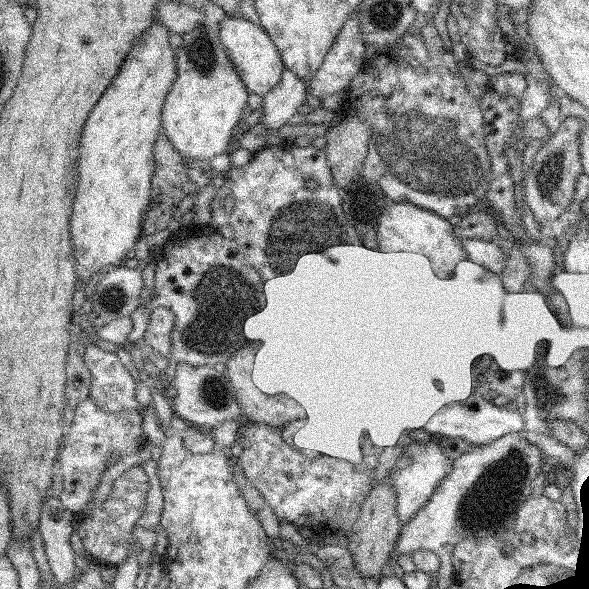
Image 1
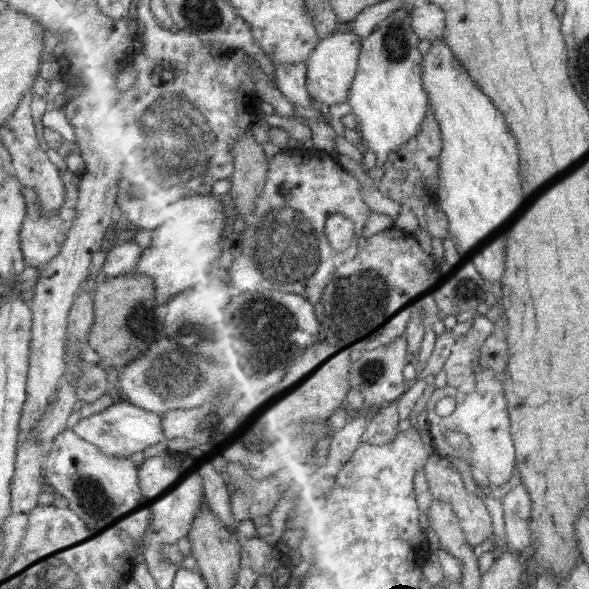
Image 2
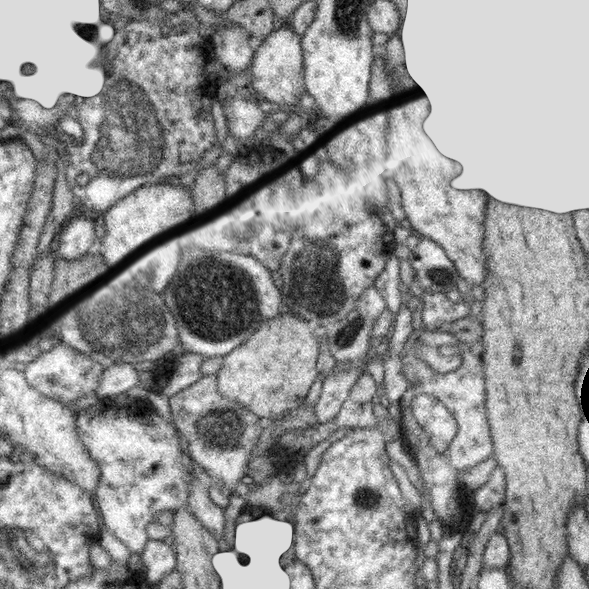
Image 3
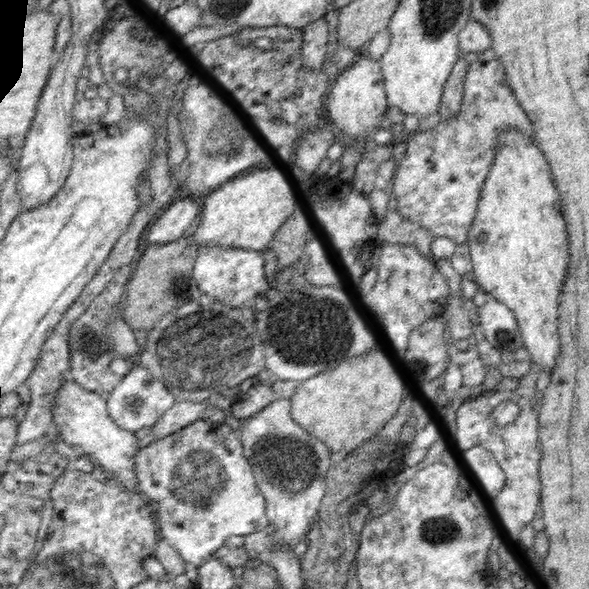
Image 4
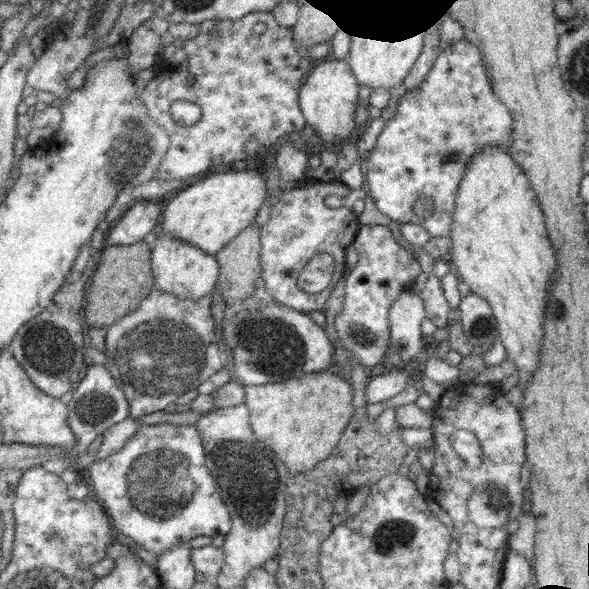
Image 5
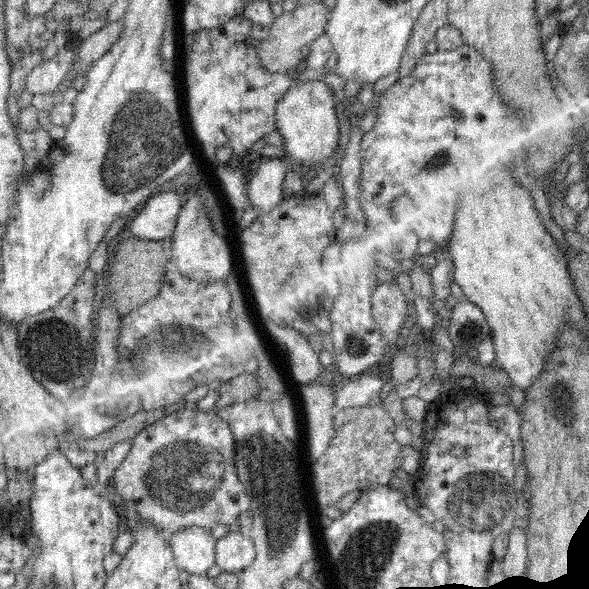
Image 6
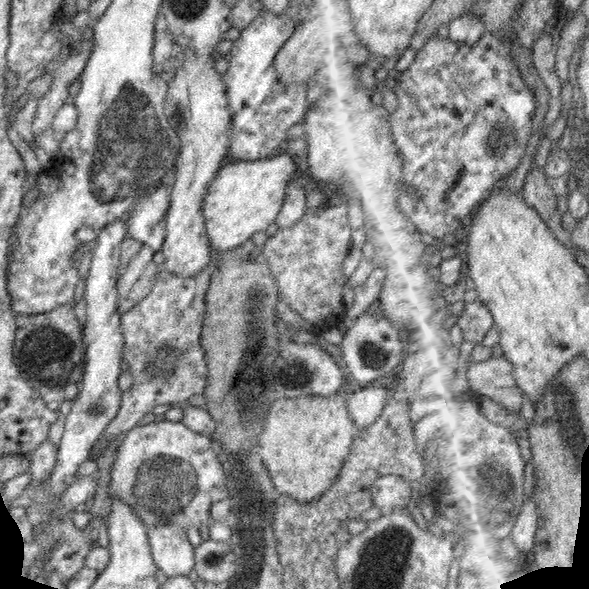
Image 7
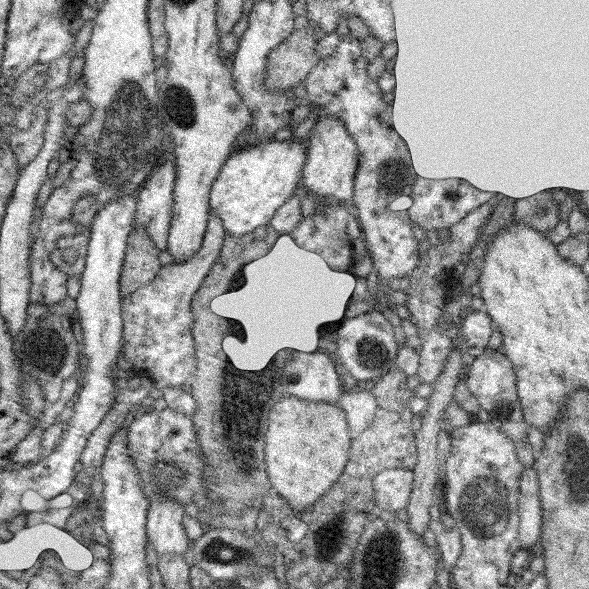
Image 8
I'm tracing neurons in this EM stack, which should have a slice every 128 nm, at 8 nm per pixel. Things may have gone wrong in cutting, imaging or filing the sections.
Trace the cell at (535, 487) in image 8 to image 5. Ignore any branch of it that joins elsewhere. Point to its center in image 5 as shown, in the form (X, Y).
(516, 574)

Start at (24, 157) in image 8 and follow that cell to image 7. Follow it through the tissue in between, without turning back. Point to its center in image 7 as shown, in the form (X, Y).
(48, 107)

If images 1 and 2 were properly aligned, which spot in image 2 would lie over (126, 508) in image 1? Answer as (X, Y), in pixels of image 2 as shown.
(452, 492)

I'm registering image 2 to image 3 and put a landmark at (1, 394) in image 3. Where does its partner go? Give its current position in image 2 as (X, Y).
(50, 442)

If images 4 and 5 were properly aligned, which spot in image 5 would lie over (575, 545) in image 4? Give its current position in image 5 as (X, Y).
(560, 525)

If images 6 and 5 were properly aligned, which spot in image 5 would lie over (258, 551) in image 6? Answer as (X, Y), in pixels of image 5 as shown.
(233, 558)

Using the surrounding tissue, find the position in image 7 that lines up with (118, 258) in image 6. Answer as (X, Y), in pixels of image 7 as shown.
(108, 265)

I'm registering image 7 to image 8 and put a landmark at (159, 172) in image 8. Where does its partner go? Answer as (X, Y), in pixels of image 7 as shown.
(160, 178)

